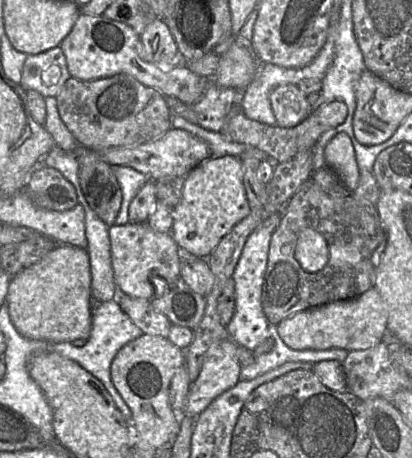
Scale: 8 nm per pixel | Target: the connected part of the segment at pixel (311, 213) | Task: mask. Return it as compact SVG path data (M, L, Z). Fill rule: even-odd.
M311 177L291 196L282 210L282 219L272 232L267 268L262 287L261 302L265 316L276 325L283 319L303 310L318 307L330 302L355 298L371 287L375 279L375 259L385 246L385 228L379 216L370 212L334 214L337 198L328 195ZM311 228L319 232L328 247L328 260L325 266L316 272L307 272L295 257L300 232Z

